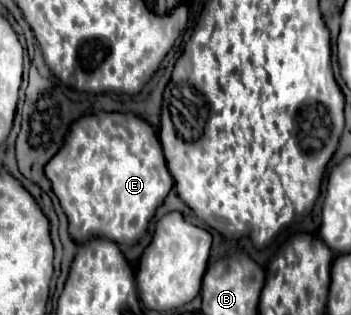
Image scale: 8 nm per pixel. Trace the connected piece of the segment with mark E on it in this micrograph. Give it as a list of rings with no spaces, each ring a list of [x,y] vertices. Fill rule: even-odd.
[[[92,114],[72,124],[64,146],[46,164],[52,192],[68,216],[74,242],[106,238],[114,244],[138,244],[174,186],[154,128],[134,114]]]

